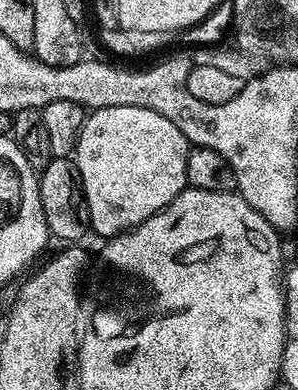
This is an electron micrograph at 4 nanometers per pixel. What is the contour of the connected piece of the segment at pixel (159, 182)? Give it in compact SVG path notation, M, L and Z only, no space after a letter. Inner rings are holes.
M109 106L94 109L84 119L75 144L73 159L79 167L83 193L87 199L87 222L92 233L110 238L135 228L155 212L161 211L177 194L188 187L185 174L189 141L169 118L161 118L157 110L145 110L141 106Z

